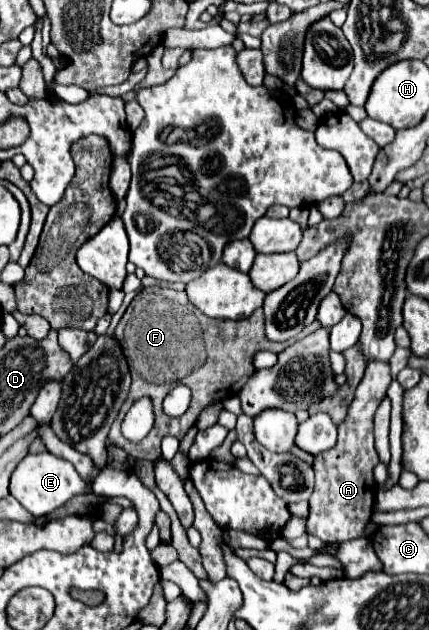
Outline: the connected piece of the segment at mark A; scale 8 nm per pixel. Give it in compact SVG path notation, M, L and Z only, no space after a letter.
M370 360L362 382L356 388L356 396L350 404L348 418L338 426L338 442L332 450L314 456L316 488L310 498L310 518L306 532L318 536L322 542L346 542L364 536L364 526L372 516L372 502L378 490L372 476L378 464L378 452L374 448L372 420L380 400L386 396L390 384L390 362Z

